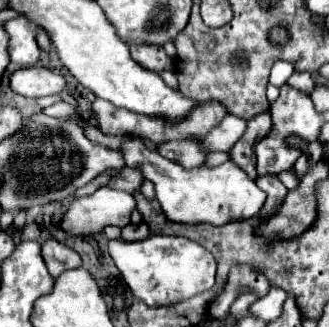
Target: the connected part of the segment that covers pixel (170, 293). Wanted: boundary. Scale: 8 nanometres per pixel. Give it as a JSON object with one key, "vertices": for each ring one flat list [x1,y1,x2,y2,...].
{"vertices":[[150,235,142,241,110,241,110,257,120,269,132,295,144,301,148,307,168,307,186,301,202,291,212,289,216,275,216,261,200,243,186,237]]}

